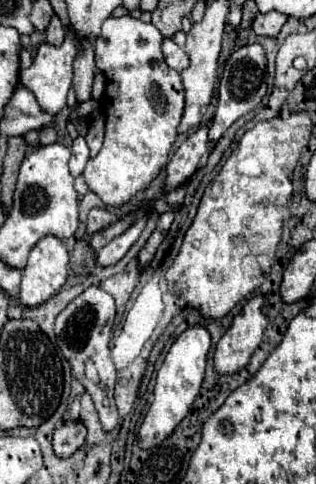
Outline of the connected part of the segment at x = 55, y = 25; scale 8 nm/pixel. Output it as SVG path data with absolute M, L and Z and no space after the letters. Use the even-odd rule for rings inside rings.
M57 16L51 18L51 24L49 24L49 28L47 28L45 34L47 34L47 42L49 42L49 44L53 44L53 46L61 46L61 44L63 44L65 28L63 28L63 24L59 22Z

